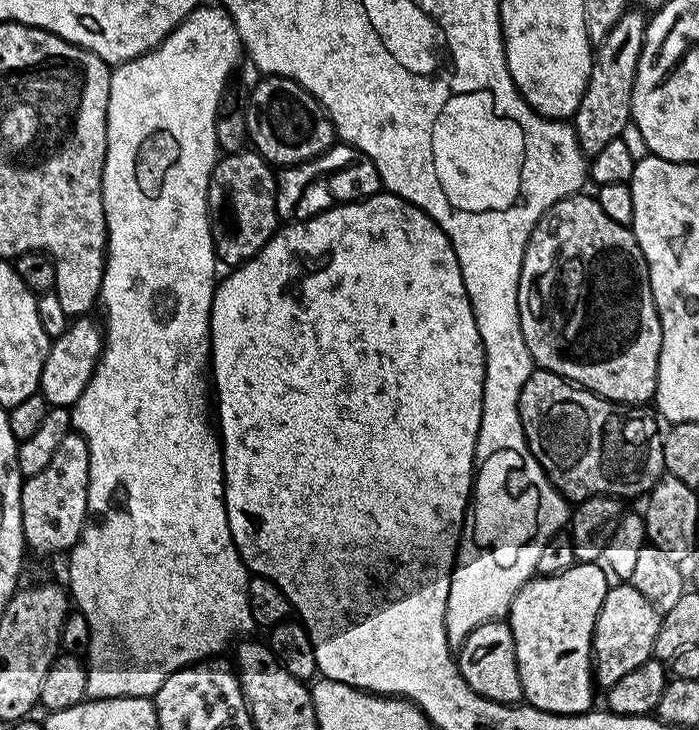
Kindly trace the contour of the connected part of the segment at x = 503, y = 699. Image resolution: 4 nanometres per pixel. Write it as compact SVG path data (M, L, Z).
M507 619L487 620L482 622L482 626L470 630L466 642L458 645L458 663L462 678L466 678L470 690L474 690L482 698L513 706L524 700L522 682L518 674L514 634Z

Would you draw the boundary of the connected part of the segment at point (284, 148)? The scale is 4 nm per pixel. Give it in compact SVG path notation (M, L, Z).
M266 76L260 79L249 95L250 107L247 110L248 137L251 145L263 158L274 166L288 167L291 164L304 164L329 152L337 143L336 128L332 125L327 110L311 96L298 82L278 76Z

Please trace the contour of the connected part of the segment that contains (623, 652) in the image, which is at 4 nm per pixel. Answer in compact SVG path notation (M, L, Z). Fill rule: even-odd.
M616 582L611 585L602 602L602 610L596 615L592 635L592 663L594 680L601 689L614 686L630 670L642 666L642 662L653 659L654 638L658 638L661 613L641 591L630 582Z

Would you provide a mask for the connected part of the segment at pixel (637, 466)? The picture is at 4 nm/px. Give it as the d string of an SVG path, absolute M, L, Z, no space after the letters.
M542 367L526 378L520 395L520 421L528 449L569 502L605 494L643 497L651 492L666 469L661 421L648 410L606 400Z

